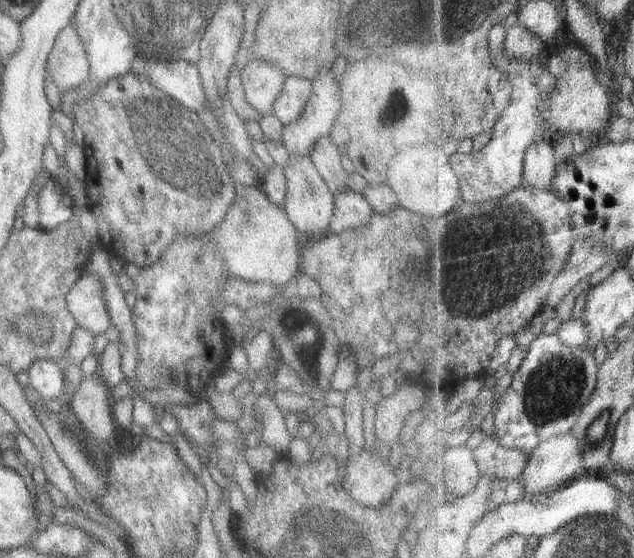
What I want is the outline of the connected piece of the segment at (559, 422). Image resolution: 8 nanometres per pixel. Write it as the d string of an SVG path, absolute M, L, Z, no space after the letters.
M540 334L528 349L511 386L500 393L493 439L502 447L531 453L549 437L572 431L597 388L598 365L587 344L566 347L554 334Z

